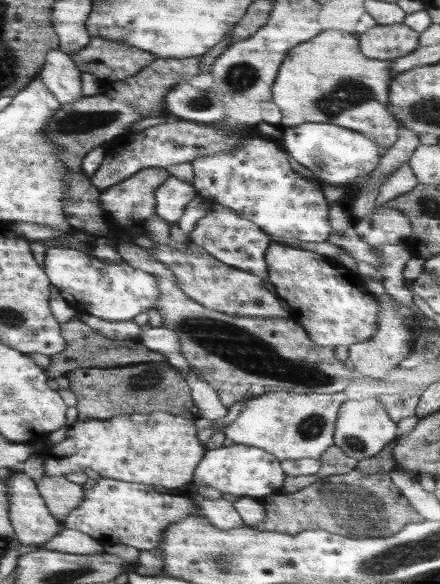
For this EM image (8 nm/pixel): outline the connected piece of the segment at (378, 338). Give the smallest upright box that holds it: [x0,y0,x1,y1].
[348,270,415,380]

